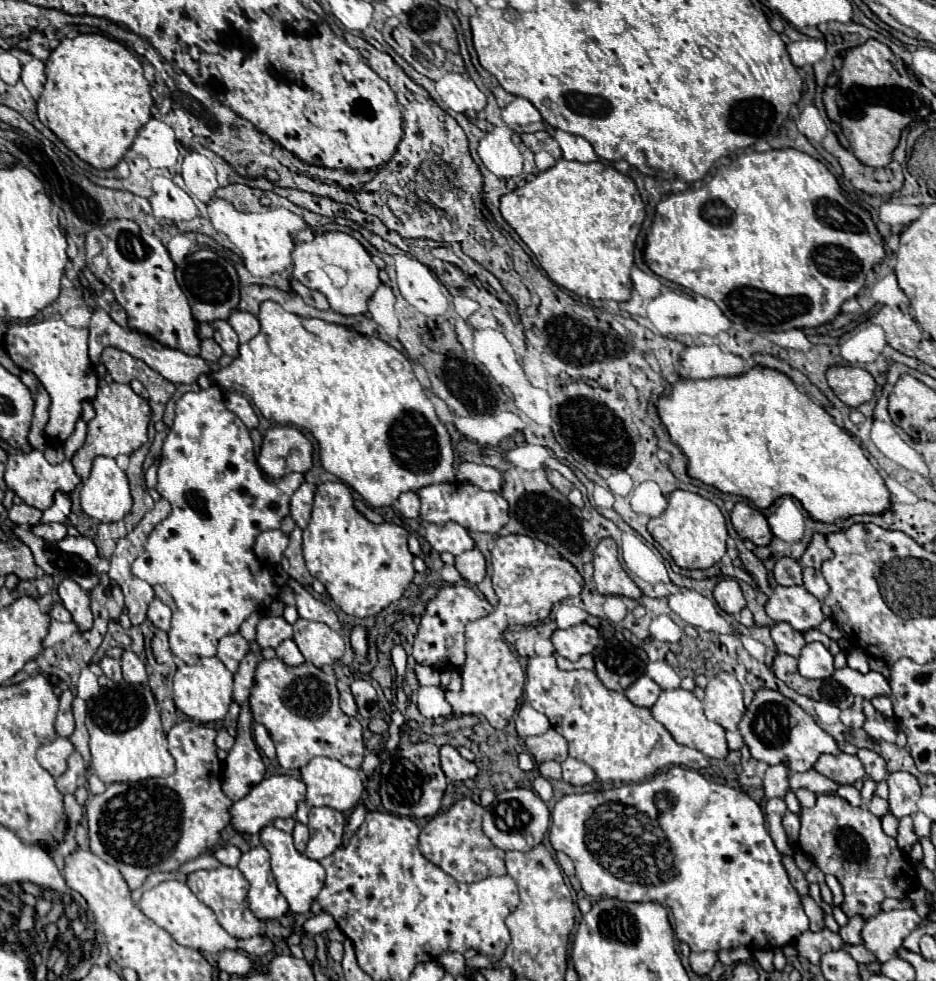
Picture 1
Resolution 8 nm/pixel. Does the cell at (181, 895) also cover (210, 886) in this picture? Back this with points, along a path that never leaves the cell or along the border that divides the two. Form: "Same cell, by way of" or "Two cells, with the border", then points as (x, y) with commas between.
Two cells, with the border (186, 881), (191, 892), (203, 904), (211, 908), (217, 917), (217, 922), (233, 938), (247, 939), (263, 934)

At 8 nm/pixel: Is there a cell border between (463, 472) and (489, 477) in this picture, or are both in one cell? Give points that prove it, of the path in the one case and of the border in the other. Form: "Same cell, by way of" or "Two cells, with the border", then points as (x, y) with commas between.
Same cell, by way of (477, 472)

